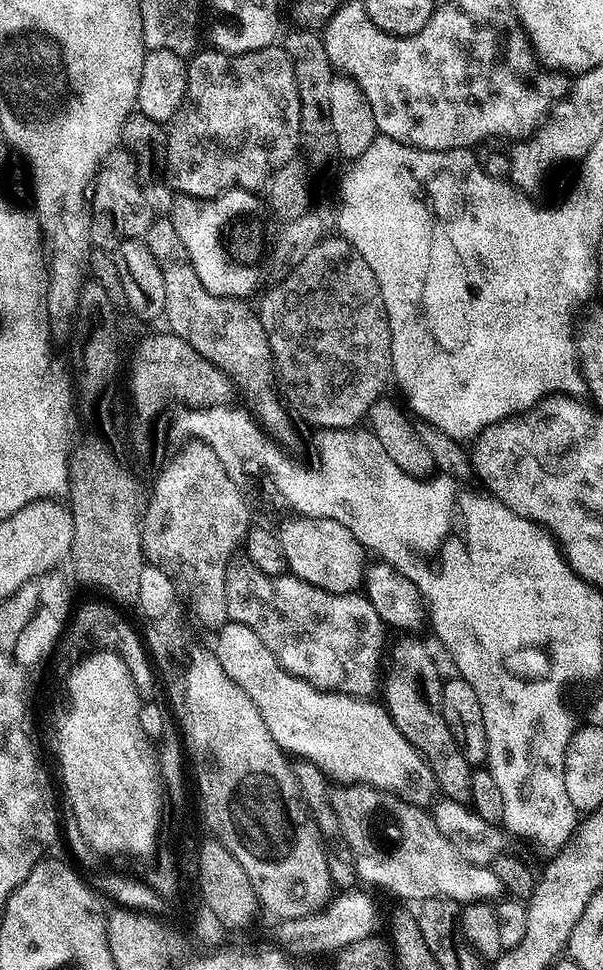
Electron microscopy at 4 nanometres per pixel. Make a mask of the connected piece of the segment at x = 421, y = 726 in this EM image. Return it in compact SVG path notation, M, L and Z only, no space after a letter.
M416 638L400 639L404 640L396 640L393 644L391 641L382 664L382 692L384 688L382 703L387 708L394 726L402 730L402 738L406 738L406 742L410 742L410 746L414 746L414 750L418 750L418 754L422 754L422 758L430 766L437 789L444 790L451 784L466 786L470 782L474 768L466 762L466 758L462 758L462 750L458 750L458 742L454 742L454 734L450 734L450 726L446 726L446 714L442 710L444 680L442 675L440 676L440 668L422 641L412 640Z

